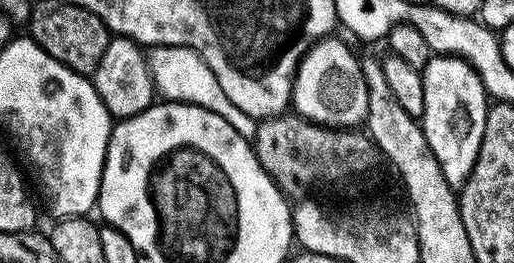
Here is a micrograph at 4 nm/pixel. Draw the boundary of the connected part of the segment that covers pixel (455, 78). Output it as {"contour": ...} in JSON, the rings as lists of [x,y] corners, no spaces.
{"contour":[[[435,54],[421,73],[424,81],[422,132],[428,141],[428,149],[432,149],[432,157],[436,157],[444,173],[444,181],[452,188],[461,189],[480,153],[488,110],[486,90],[474,66],[457,55]]]}

